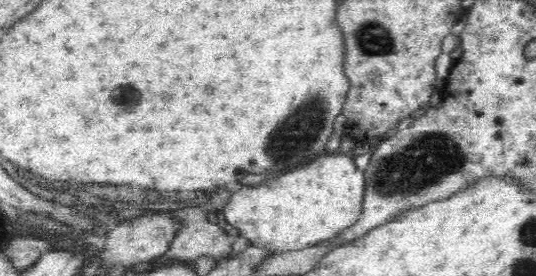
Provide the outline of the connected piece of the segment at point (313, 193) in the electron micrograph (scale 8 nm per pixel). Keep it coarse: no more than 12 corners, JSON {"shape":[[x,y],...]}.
{"shape":[[323,153],[231,193],[255,246],[302,250],[353,227],[366,173]]}

